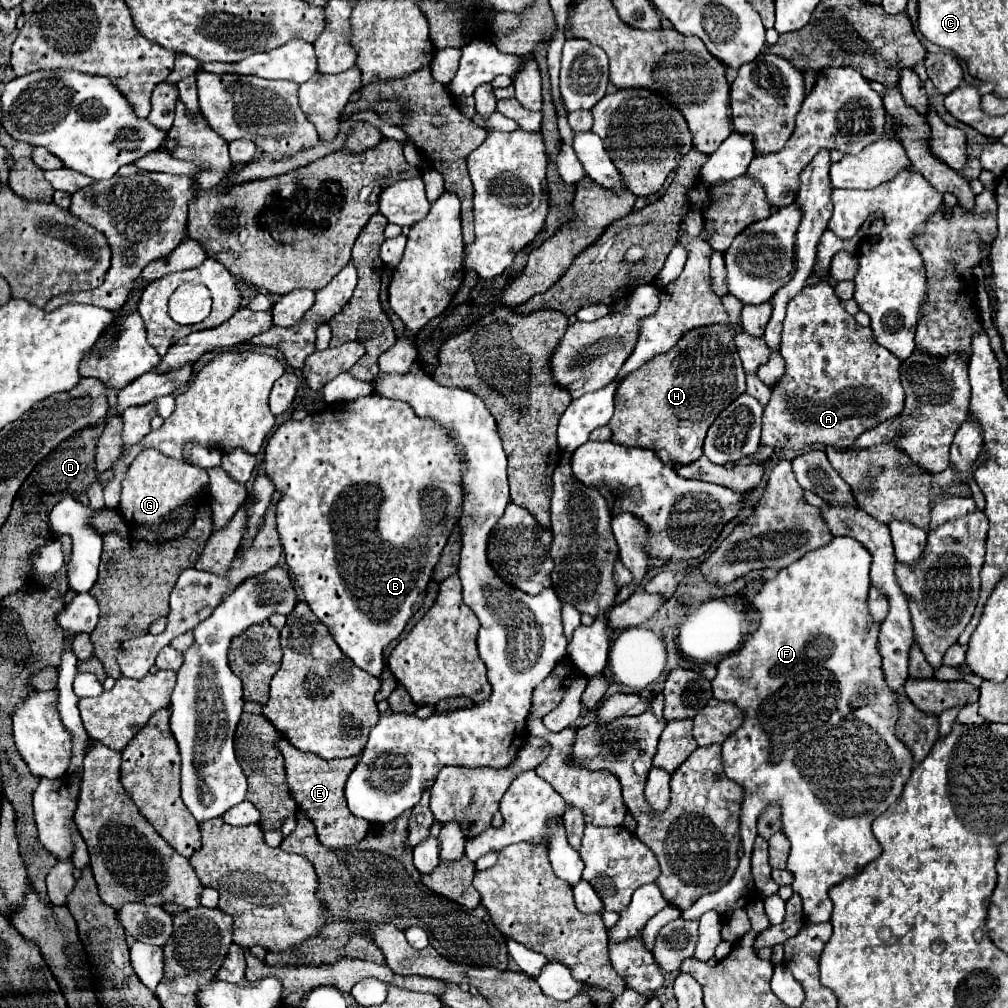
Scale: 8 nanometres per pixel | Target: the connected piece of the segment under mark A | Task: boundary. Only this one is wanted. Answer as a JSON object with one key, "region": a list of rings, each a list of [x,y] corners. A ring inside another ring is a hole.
{"region":[[[828,282],[806,286],[788,302],[780,354],[786,358],[784,376],[772,386],[770,402],[762,414],[762,444],[772,448],[802,450],[810,444],[848,448],[856,436],[876,428],[902,412],[904,390],[900,384],[900,360],[876,344],[868,326],[858,326]]]}

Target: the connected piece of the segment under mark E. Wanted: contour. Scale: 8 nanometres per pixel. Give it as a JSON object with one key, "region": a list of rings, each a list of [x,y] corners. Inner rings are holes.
{"region":[[[282,738],[276,746],[278,746],[278,750],[280,750],[282,756],[284,756],[286,784],[288,784],[288,788],[290,788],[290,794],[292,794],[292,798],[296,800],[298,808],[308,816],[308,820],[312,820],[312,824],[314,824],[314,828],[316,828],[318,842],[320,842],[322,846],[326,846],[326,848],[332,848],[332,850],[358,844],[358,842],[368,834],[368,822],[364,822],[364,820],[360,820],[360,818],[356,818],[356,816],[352,816],[352,814],[348,812],[348,806],[344,804],[344,790],[342,790],[342,788],[344,788],[344,780],[348,778],[348,772],[352,772],[354,764],[356,764],[356,760],[358,760],[360,756],[342,758],[342,760],[340,760],[340,758],[322,760],[322,758],[318,758],[318,756],[312,756],[310,752],[306,754],[306,752],[300,752],[298,748],[292,748],[292,744],[288,744],[288,740],[284,740],[284,738]]]}

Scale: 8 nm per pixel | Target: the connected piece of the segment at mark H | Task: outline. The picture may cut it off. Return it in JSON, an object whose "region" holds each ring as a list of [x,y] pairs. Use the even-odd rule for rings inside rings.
{"region":[[[722,324],[690,330],[672,350],[654,356],[618,384],[616,412],[608,422],[608,428],[612,430],[612,442],[622,446],[650,448],[664,464],[672,468],[680,464],[692,464],[702,456],[702,444],[712,420],[716,420],[716,416],[744,390],[744,368],[732,340],[732,330]]]}

